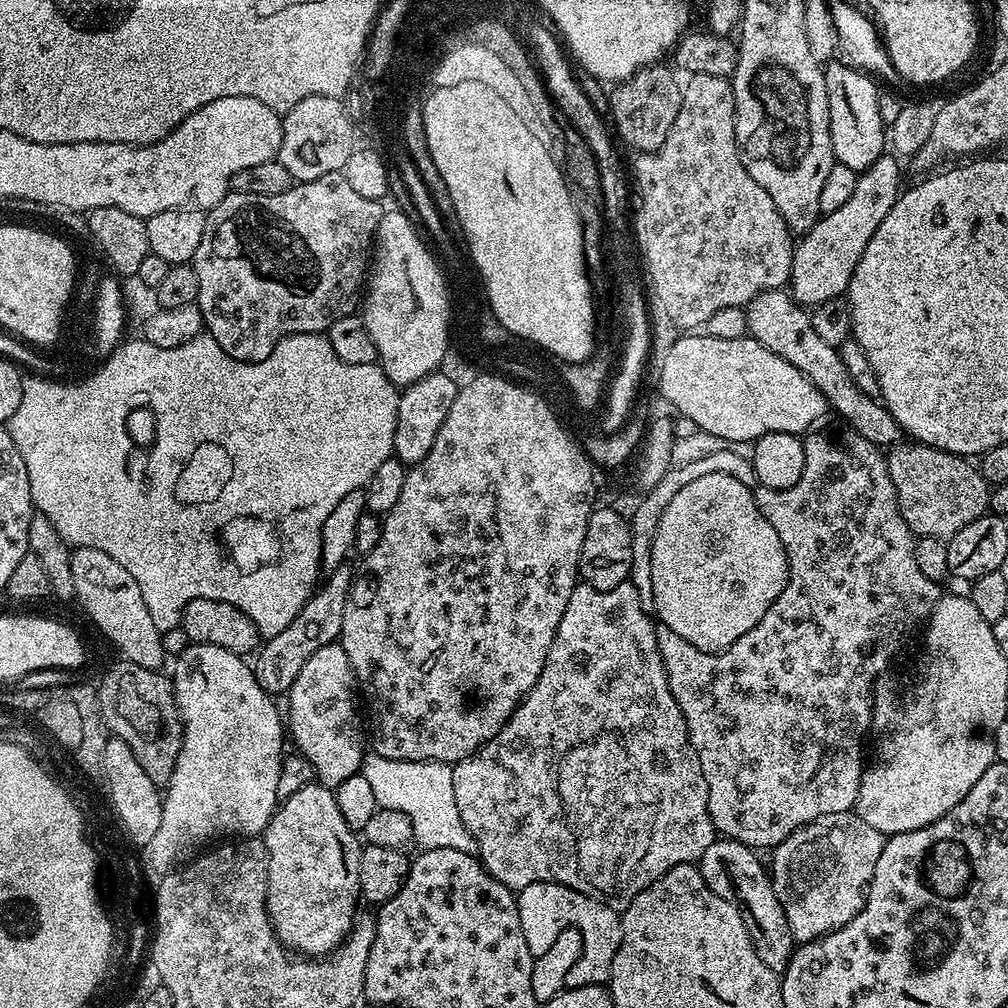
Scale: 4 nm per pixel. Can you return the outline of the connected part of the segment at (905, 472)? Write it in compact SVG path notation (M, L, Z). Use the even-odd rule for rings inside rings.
M901 442L887 449L886 459L898 510L913 537L925 536L947 542L962 530L962 526L970 526L970 522L989 511L990 486L980 477L979 467L972 465L971 468L965 457L925 444Z

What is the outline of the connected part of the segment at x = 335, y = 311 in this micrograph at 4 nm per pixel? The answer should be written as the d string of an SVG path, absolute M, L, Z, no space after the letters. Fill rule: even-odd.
M343 172L293 183L282 194L259 196L229 191L218 206L207 209L206 234L202 234L190 261L194 274L198 274L195 303L200 307L207 335L230 358L257 364L272 356L274 346L284 336L327 333L330 325L353 315L361 303L376 231L384 213L381 201L362 198L346 182Z

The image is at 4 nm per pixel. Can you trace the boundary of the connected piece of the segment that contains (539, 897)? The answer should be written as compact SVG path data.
M534 882L519 889L515 898L518 922L522 922L522 934L526 937L526 946L530 946L532 957L546 954L546 950L550 950L554 938L558 938L561 930L571 926L582 934L584 954L578 958L578 962L574 962L574 966L570 966L570 974L566 974L565 988L591 984L607 985L608 976L612 973L614 954L618 954L618 946L622 942L621 913L617 909L554 882Z

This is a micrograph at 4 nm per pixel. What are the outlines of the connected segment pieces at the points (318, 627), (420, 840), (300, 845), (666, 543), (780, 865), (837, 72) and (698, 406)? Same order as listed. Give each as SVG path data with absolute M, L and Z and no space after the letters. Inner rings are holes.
M348 562L339 564L333 572L327 573L319 587L304 603L302 610L298 610L294 622L290 622L286 630L267 637L259 645L255 653L256 660L254 659L252 664L252 673L256 675L258 686L262 686L262 690L269 696L283 697L294 686L294 678L298 678L302 666L306 666L308 659L317 650L322 650L322 646L339 641L342 617L346 614L346 598L350 594L354 579L354 568L350 565Z
M370 752L364 757L360 774L370 783L377 807L400 810L410 817L415 840L421 849L456 849L476 855L477 840L466 830L458 812L451 765L390 759Z
M313 782L297 793L291 794L277 807L272 814L272 821L262 833L262 839L268 851L268 916L272 920L272 929L276 932L277 938L284 943L284 947L302 956L309 958L324 958L329 952L335 950L341 944L344 937L352 930L353 923L358 915L356 900L360 896L360 883L358 882L358 862L360 861L361 841L357 833L353 832L350 826L346 826L346 818L338 811L336 793L331 788L324 787L319 782Z
M704 474L684 483L663 510L651 548L651 603L657 619L696 649L724 652L761 621L788 584L785 547L754 502L750 489L728 474Z
M850 811L823 816L813 824L803 824L798 831L776 845L771 853L770 875L774 894L778 894L778 902L782 902L782 910L786 914L793 941L816 940L827 932L846 926L846 922L853 920L864 909L868 883L872 880L874 866L878 866L885 839L881 832L874 830L874 826L862 822L862 818L855 811Z
M847 62L836 63L823 65L826 102L830 106L830 142L836 163L850 166L850 170L859 174L886 152L886 126L882 122L882 114L878 114L881 89L876 88L877 81L868 73Z
M684 334L672 344L660 368L660 392L679 415L694 418L701 432L727 440L755 441L762 434L789 432L795 436L809 429L829 411L826 398L786 358L766 350L751 338L714 338Z

